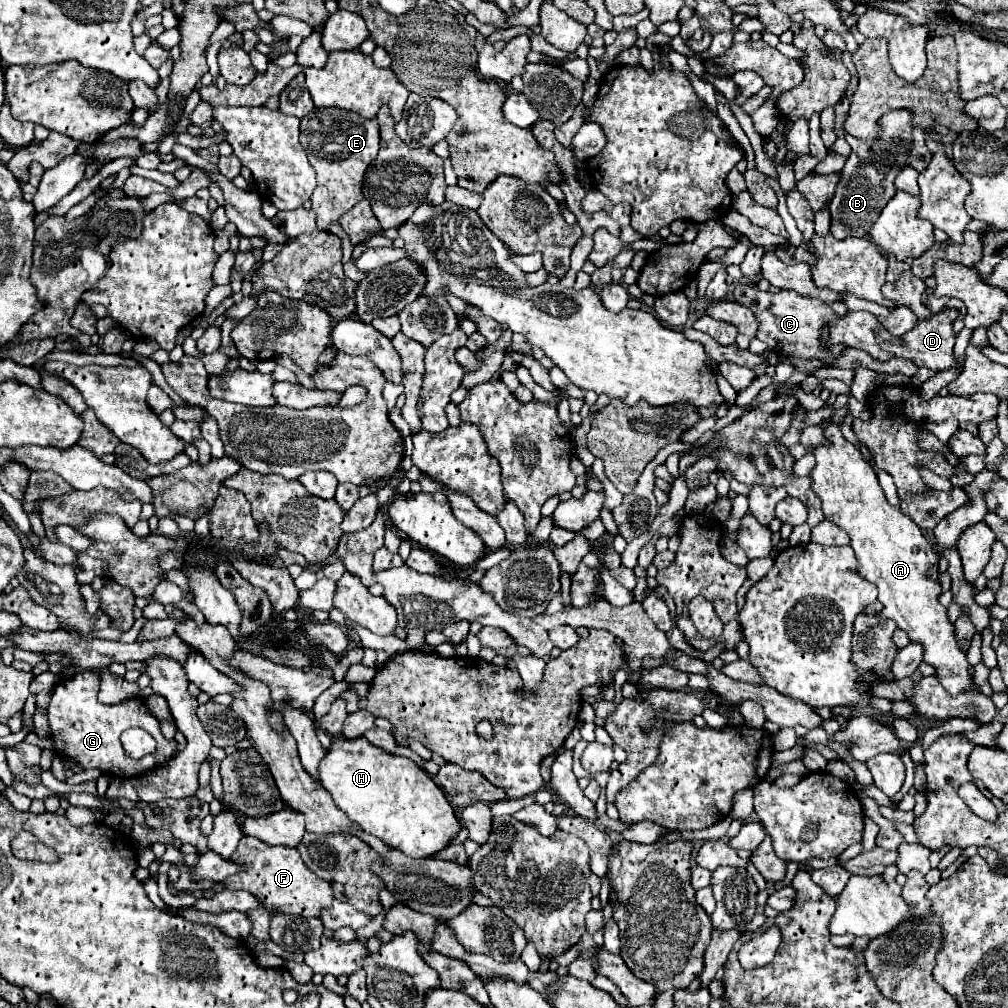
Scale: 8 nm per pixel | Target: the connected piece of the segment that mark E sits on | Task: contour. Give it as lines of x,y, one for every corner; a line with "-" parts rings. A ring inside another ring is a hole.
315,108
301,120
301,144
317,172
317,188
311,196
319,230
329,230
343,212
363,200
363,176
379,152
379,124
341,108

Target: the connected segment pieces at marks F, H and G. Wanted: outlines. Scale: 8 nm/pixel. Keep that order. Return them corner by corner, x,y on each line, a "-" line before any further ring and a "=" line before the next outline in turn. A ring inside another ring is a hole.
243,836
239,842
239,848
235,856
231,856
235,862
243,862
245,870
229,876
223,884
231,890
247,890
255,894
269,910
279,910
289,916
303,916
303,918
319,918
323,908
329,908
335,900
333,888
329,882
321,880
315,872
311,872
305,862
301,860
299,852
295,848
287,846
269,846
261,842
255,836
=
333,736
331,748
327,750
327,754
319,764
319,780
323,788
333,796
335,806
343,810
351,822
357,822
367,834
381,838
387,846
401,850
405,856
411,858
431,856
447,848
449,840
461,830
461,824
455,818
451,804
443,796
443,790
435,786
435,782
425,774
423,768
419,768
409,758
395,756
383,752
381,748
375,748
373,744
369,744
367,738
347,740
343,736
=
81,672
75,674
73,678
65,678
57,682
57,686
53,688
53,696
49,702
49,724
51,724
51,738
57,754
65,760
77,762
83,768
97,768
101,772
121,778
139,776
147,770
153,770
159,764
165,764
167,758
175,754
175,742
169,742
161,734
159,722
151,718
147,706
139,698
129,698
119,704
101,704
97,702
99,686
101,686
101,676
97,672
-
133,726
151,732
157,740
157,750
139,760
127,756
119,742
121,732

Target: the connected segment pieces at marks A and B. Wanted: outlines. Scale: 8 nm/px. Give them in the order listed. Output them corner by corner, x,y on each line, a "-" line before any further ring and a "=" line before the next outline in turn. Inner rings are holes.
831,420
825,424
825,436
833,444
817,446
813,452
817,458
817,466
809,474
813,478
813,490
823,502
825,516
831,516
831,520
849,534
849,544
859,562
857,572
879,590
879,602
883,604
881,616
895,620
911,642
925,648
923,660
935,668
935,676
947,692
953,696
971,690
981,692
969,672
967,650
959,648
955,624
947,618
947,608
939,602
939,556
927,544
921,528
887,502
873,466
865,462
857,446
843,438
841,426
=
907,108
889,110
879,118
879,136
875,140
863,142
859,138
847,136
847,142
853,150
841,170
835,196
829,204
831,234
839,240
847,236
867,236
885,204
895,196
895,178
907,166
911,154
913,112

